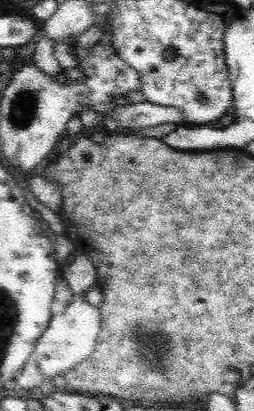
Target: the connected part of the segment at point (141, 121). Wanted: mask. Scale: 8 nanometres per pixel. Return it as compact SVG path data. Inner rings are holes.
M150 101L129 103L126 106L116 105L113 112L121 132L143 129L143 127L157 127L163 123L175 123L177 126L190 125L181 110Z

